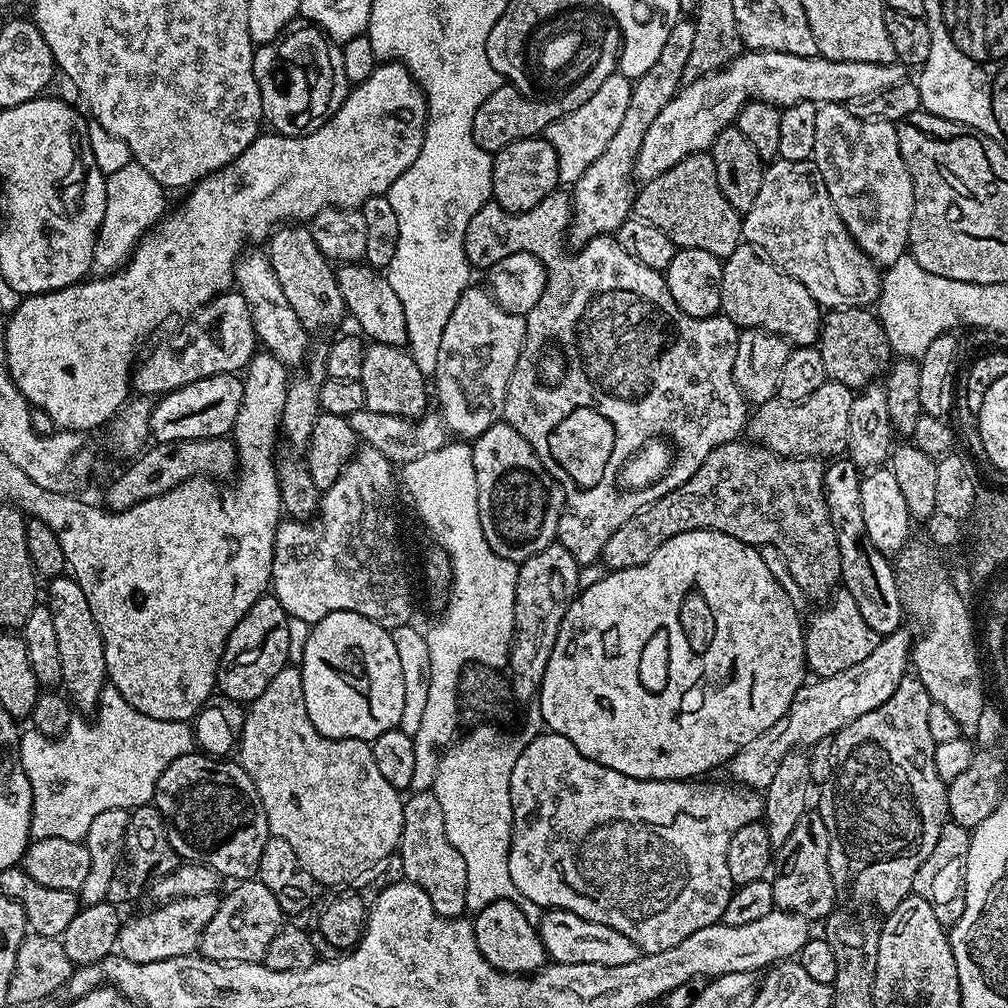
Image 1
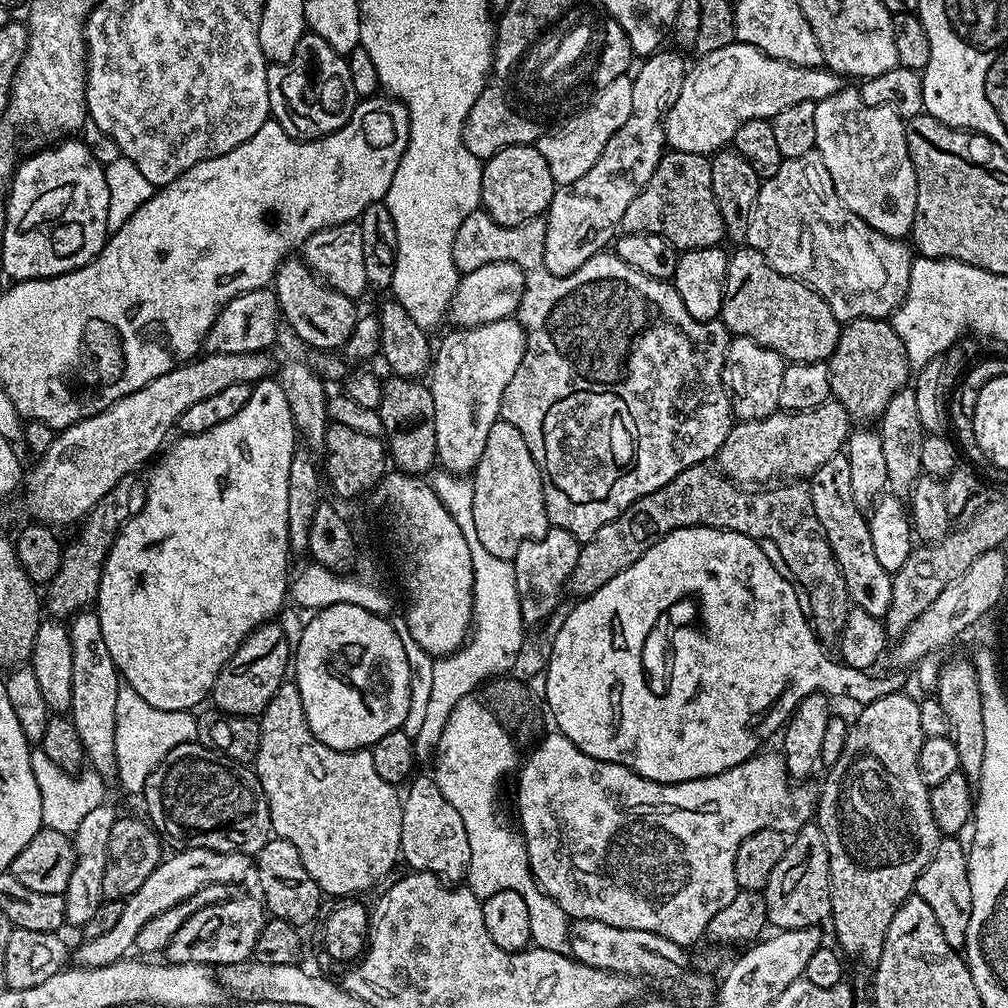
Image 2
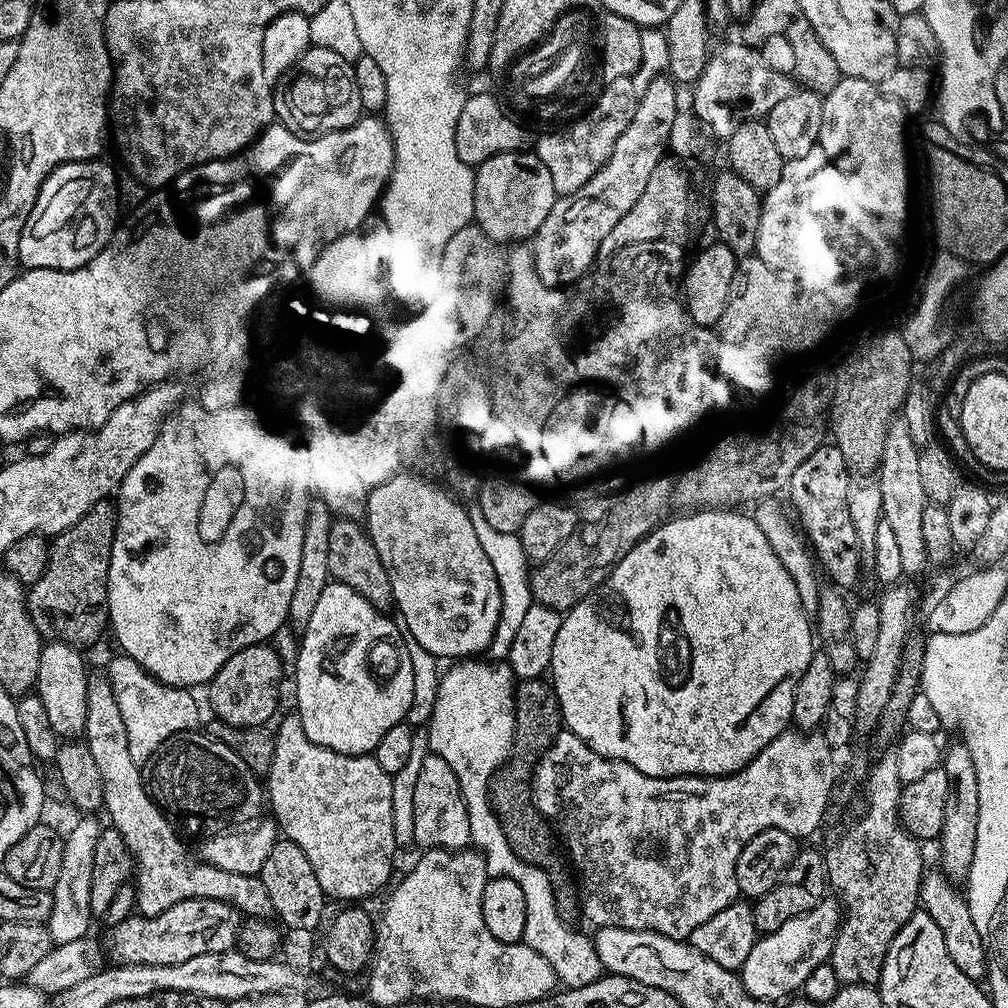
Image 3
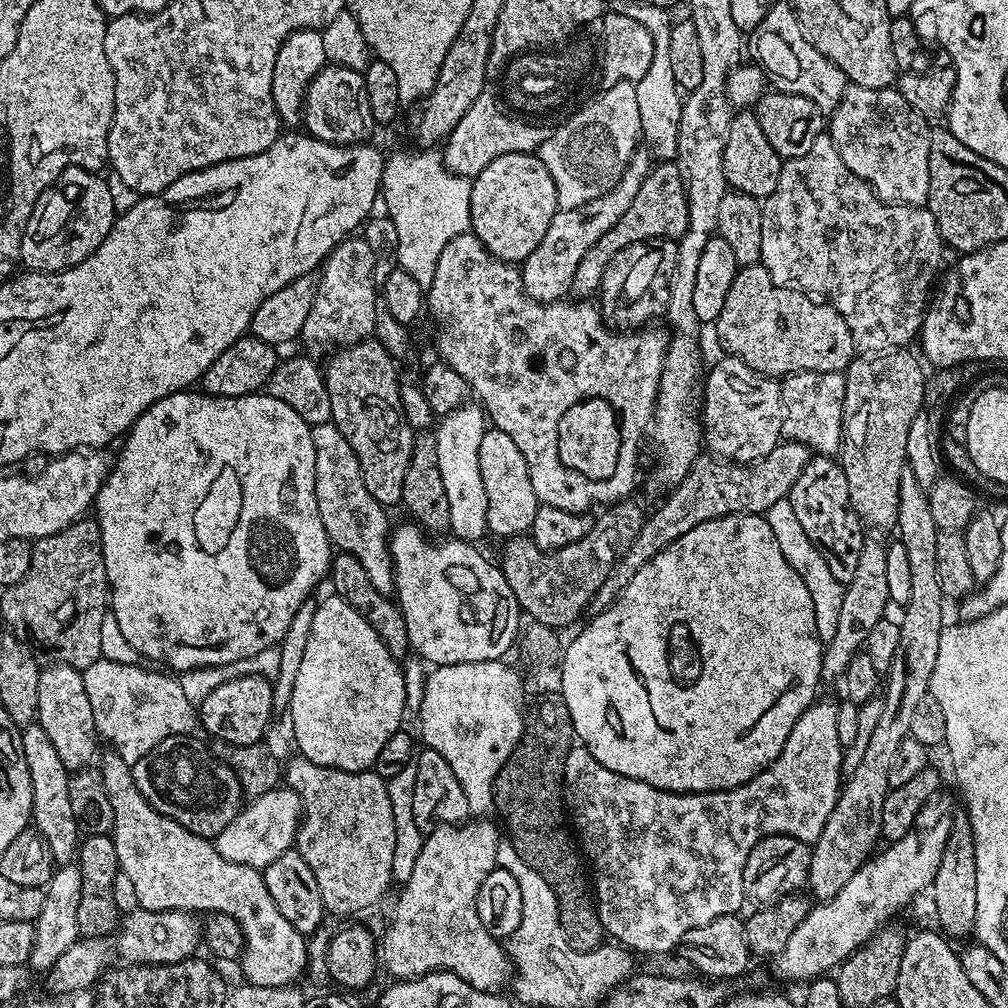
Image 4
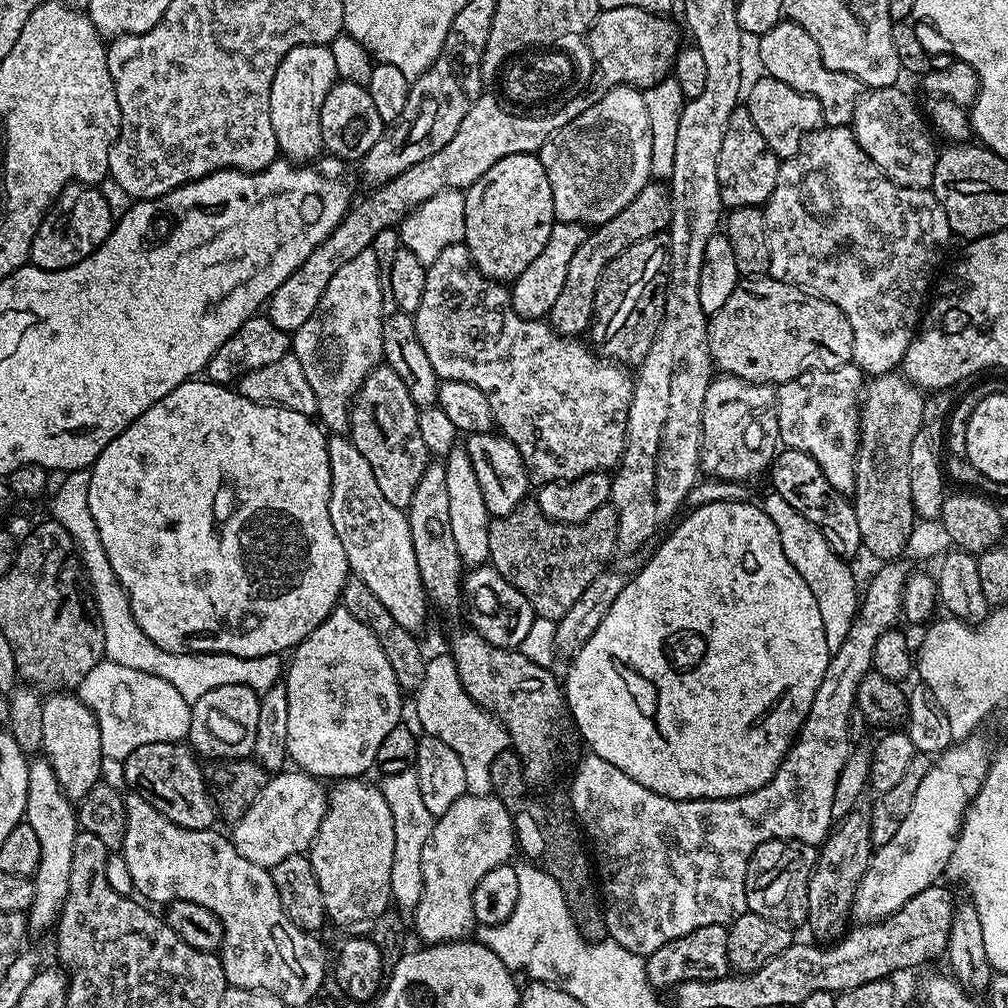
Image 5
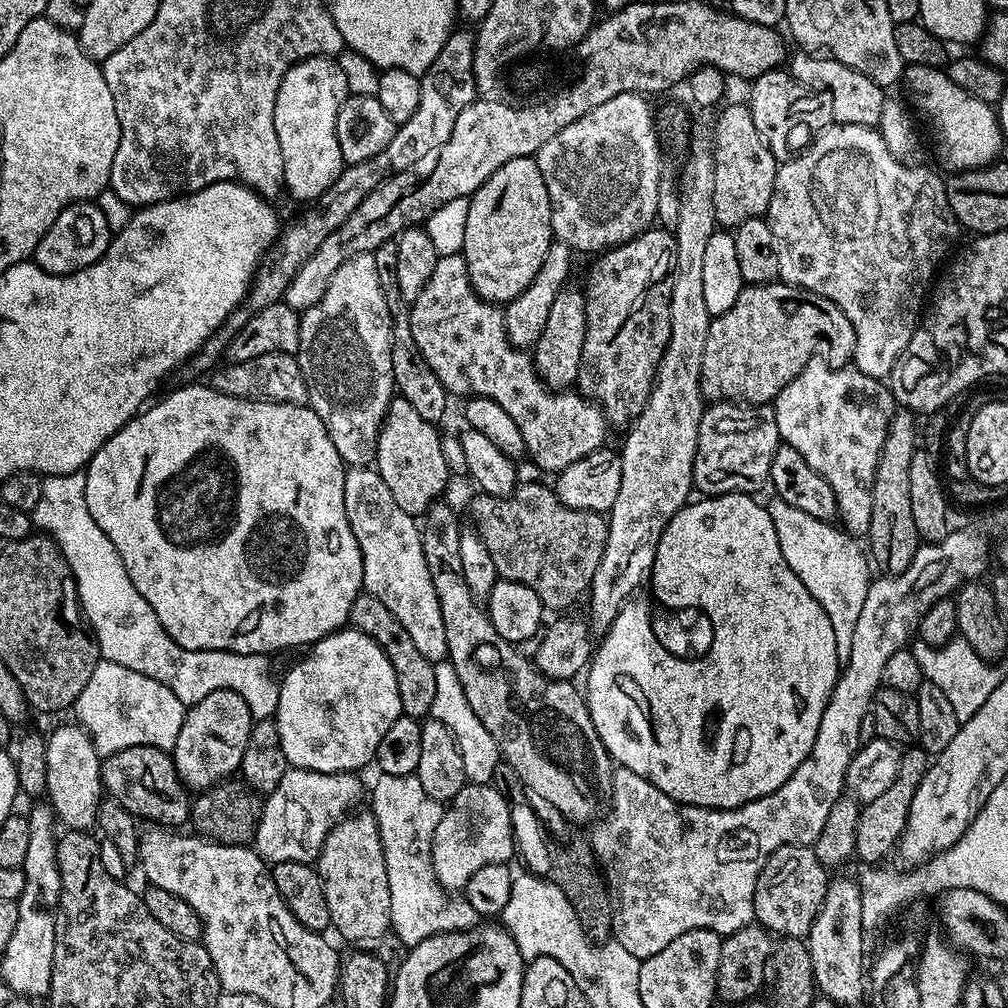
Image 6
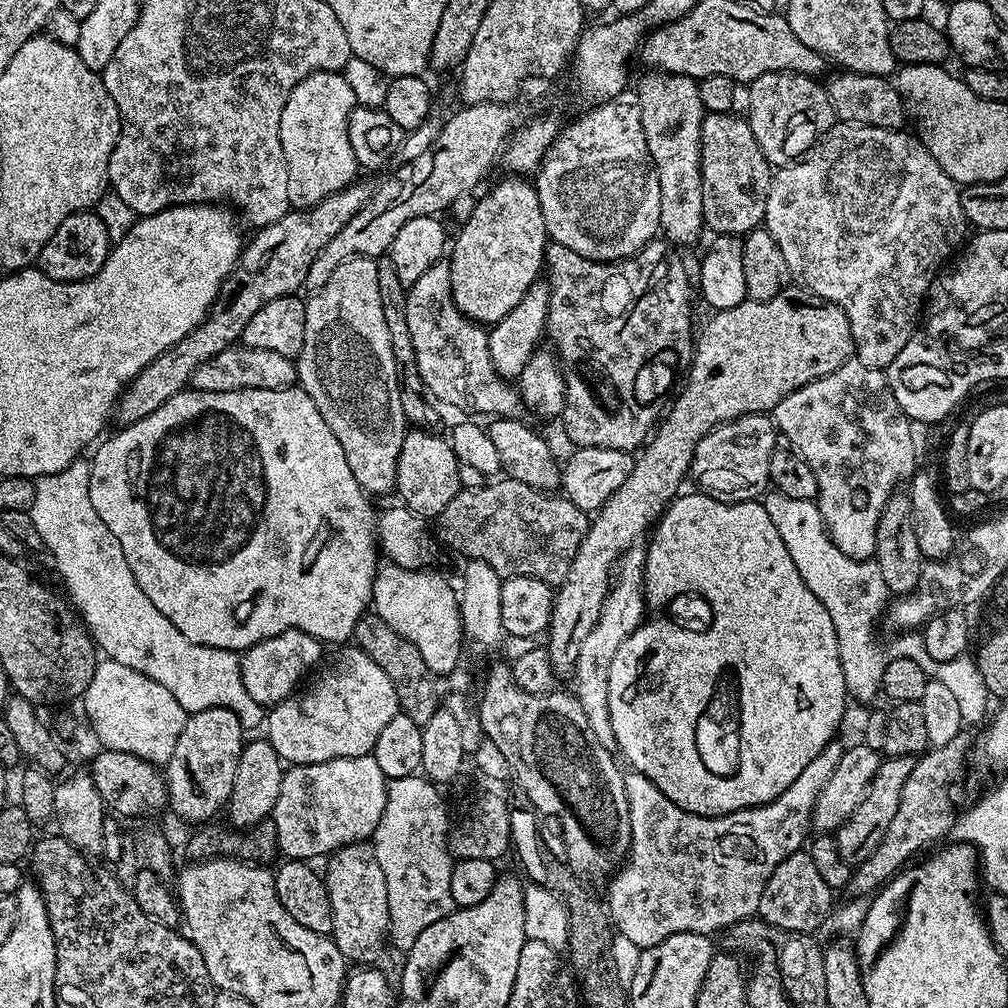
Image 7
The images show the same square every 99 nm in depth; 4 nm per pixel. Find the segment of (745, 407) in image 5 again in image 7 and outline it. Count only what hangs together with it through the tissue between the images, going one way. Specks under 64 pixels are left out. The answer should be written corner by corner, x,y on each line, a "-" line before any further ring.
749,414
740,416
736,420
728,420
720,424
714,430
710,430
698,442
698,446
692,455
692,467
690,469
691,479
696,479
695,487
701,493
715,496
721,500
735,502
738,500
756,500
763,497
769,491
770,481
768,471
770,470
770,454
776,445
778,429
768,414

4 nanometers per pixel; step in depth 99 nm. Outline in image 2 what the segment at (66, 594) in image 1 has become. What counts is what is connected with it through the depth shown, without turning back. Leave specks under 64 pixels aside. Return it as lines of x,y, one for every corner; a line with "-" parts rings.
85,610
71,617
67,625
70,651
73,655
72,684
74,694
70,694
68,712
82,738
84,755
91,771
108,778
116,771
116,747
114,730
116,729
116,703
118,690
122,687
122,677
116,671
114,658
110,658
110,649
102,638
102,626
95,611

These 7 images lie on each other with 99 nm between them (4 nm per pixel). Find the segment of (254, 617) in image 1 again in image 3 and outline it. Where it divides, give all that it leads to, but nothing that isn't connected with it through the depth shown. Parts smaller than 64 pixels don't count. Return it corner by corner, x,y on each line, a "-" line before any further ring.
267,643
255,644
234,654
207,685
215,719
231,728
265,727
280,704
280,679
285,676
278,654

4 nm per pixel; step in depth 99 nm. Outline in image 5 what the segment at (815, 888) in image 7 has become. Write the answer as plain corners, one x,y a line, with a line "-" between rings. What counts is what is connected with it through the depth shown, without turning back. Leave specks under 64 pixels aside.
771,840
762,842
758,850
748,859
746,866
746,902
748,911
762,914
762,918
777,920
789,926
803,925
808,919
808,895
810,894
810,878
816,865
818,848
815,844
798,842
797,840

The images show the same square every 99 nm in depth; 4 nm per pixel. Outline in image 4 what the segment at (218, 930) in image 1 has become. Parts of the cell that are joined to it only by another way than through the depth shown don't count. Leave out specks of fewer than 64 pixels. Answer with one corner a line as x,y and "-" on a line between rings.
138,907
127,913
119,921
116,931
106,936
84,936
76,940
66,954
61,954
58,962
46,973
49,993
61,996
67,992
82,992
91,989
109,970
117,966
135,966
137,964
177,964
197,955
196,947
202,944
202,920
199,915
191,912
155,912

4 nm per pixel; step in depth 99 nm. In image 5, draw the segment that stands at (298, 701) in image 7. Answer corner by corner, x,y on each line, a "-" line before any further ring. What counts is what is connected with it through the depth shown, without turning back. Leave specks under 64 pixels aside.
338,606
305,640
297,643
291,656
292,661
289,664
287,661
286,675
282,680
282,683
286,686
286,698
290,698
290,715
286,718
286,742
288,743
289,761
299,771
307,772
310,776
323,778
328,782
363,777
365,775
364,771
375,765
378,746
382,746
386,734
390,734
390,730
394,730
394,726
401,723
402,693
398,682
394,678
394,670
390,670
390,662
386,662
386,654
382,654
382,646
378,646
378,638
374,638
374,634
370,634
370,630
366,630
366,626
362,626
362,622
358,622
358,618
354,618
354,614
347,612
343,606

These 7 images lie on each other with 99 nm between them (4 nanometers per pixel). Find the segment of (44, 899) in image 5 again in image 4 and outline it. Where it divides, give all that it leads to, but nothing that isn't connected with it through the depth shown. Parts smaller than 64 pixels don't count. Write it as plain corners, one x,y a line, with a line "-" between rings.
39,722
23,725
19,729
20,749
26,758
26,770
30,770
30,790
32,791
32,819
36,831
46,838
50,854
57,865
75,861
78,845
82,839
80,827
74,822
74,813
70,807
70,770
62,762
58,749
50,742
46,730

